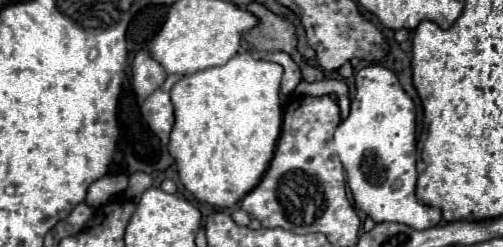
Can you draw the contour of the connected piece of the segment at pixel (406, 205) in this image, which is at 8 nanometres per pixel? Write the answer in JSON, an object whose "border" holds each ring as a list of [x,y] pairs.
{"border":[[[370,64],[370,66],[360,68],[356,72],[356,96],[350,104],[350,114],[348,118],[344,118],[344,122],[334,132],[334,146],[344,164],[354,204],[374,222],[398,222],[398,224],[406,224],[416,230],[426,230],[426,228],[440,224],[442,214],[438,208],[418,204],[418,198],[414,194],[414,188],[416,188],[416,134],[414,130],[416,130],[414,102],[404,92],[394,72],[380,64]]]}

